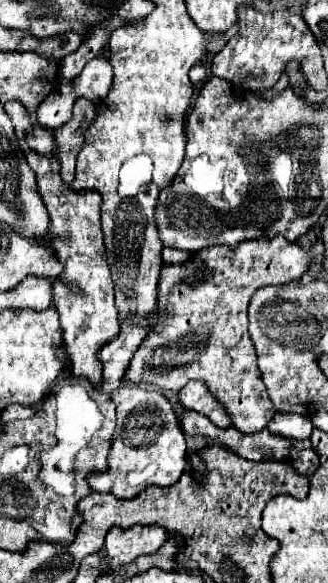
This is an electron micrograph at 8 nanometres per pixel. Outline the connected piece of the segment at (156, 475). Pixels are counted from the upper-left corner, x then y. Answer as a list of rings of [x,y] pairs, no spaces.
[[[127,384],[117,388],[111,398],[117,404],[117,428],[109,452],[109,472],[89,474],[89,486],[127,500],[147,486],[175,484],[187,468],[187,444],[169,400],[161,392]]]

